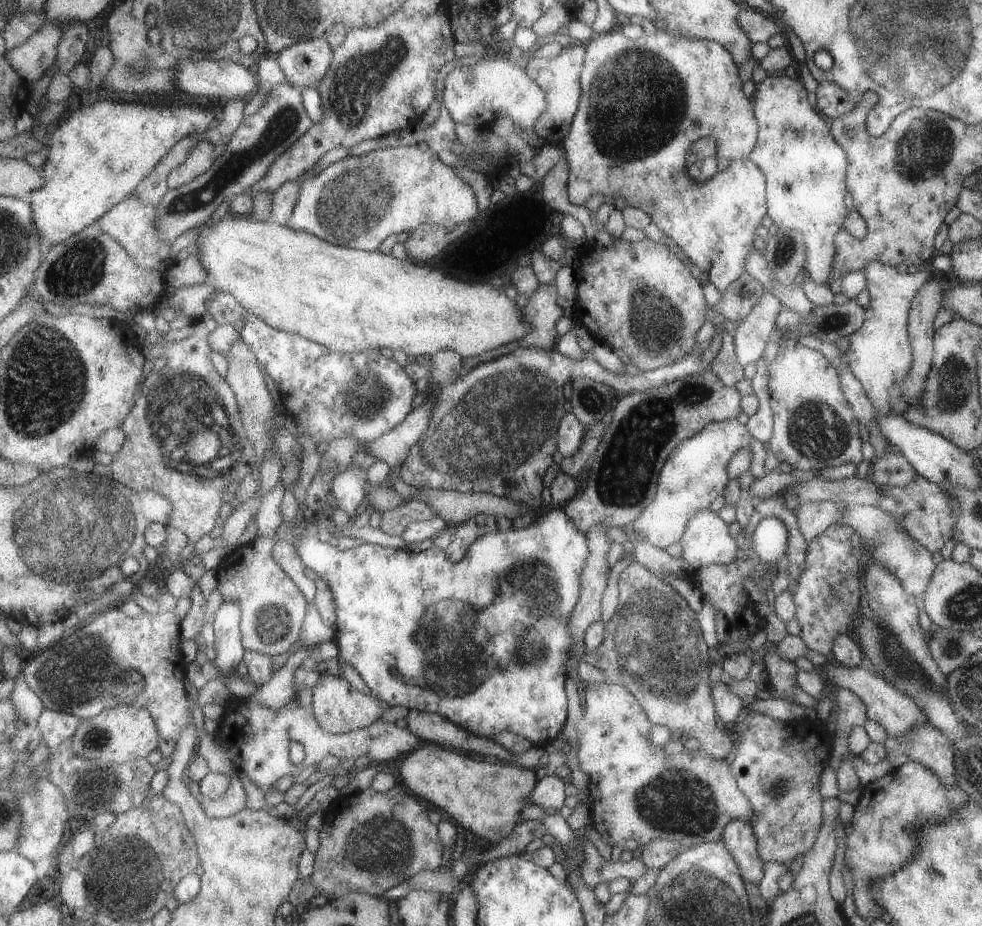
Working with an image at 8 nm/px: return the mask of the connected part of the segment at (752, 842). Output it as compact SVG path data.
M734 819L724 827L721 841L732 855L742 878L758 885L763 877L764 863L760 860L757 840L751 820Z

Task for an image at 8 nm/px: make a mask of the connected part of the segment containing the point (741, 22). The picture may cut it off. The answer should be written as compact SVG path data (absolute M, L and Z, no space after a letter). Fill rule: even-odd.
M742 9L737 16L737 23L751 40L752 45L757 42L766 42L776 34L783 34L782 26L778 26L771 15L756 9Z

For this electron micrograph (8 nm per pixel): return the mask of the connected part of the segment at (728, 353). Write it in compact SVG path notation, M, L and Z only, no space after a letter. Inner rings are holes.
M724 332L721 335L723 336L722 347L713 361L709 364L709 369L727 387L734 387L736 382L744 378L744 367L738 362L735 355L733 332Z

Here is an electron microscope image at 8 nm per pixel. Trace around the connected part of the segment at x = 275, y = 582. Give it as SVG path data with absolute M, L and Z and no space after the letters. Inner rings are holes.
M276 538L254 540L250 545L242 546L230 553L220 564L212 579L218 584L224 601L236 601L243 606L243 643L248 651L256 651L265 655L278 656L284 652L294 651L301 642L301 634L311 605L303 596L298 583L294 582L286 572L280 568L280 563L273 555Z

